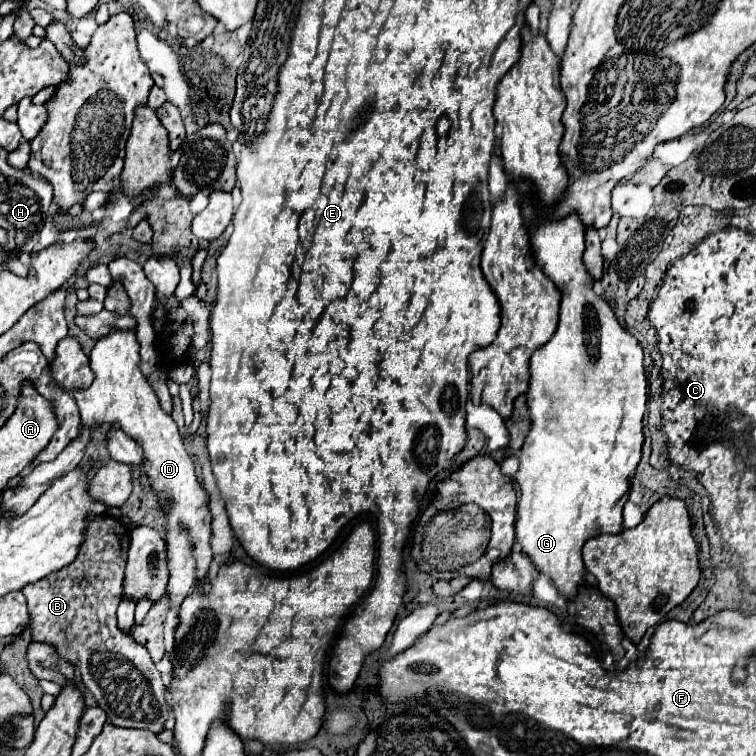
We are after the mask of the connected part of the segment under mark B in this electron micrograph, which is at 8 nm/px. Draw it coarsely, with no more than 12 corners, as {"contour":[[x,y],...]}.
{"contour":[[129,529],[23,587],[33,641],[79,669],[107,721],[161,733],[167,687],[117,627]]}

